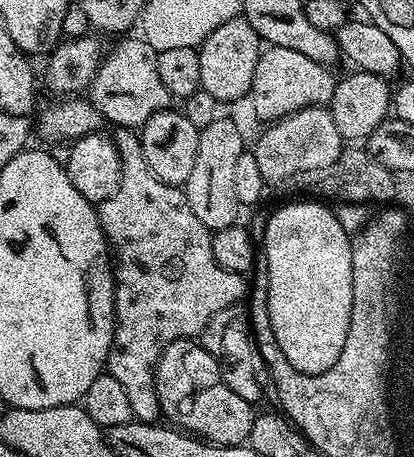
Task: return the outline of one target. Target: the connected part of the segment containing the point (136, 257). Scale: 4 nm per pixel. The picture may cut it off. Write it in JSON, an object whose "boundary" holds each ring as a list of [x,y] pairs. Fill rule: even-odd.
{"boundary":[[[120,129],[117,134],[114,140],[120,147],[122,179],[118,183],[118,191],[98,205],[100,226],[114,254],[116,282],[116,333],[112,337],[106,371],[122,383],[130,399],[133,418],[152,423],[161,416],[155,368],[162,351],[166,351],[166,347],[175,341],[195,338],[206,323],[222,311],[222,307],[241,304],[250,285],[245,274],[231,273],[218,267],[212,250],[213,230],[207,229],[202,219],[190,211],[183,188],[162,183],[148,170],[139,136],[131,129]]]}

